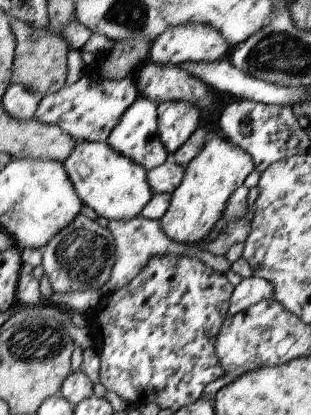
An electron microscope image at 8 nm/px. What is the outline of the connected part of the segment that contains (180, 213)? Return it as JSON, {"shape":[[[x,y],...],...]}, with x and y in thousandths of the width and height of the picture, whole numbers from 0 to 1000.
{"shape":[[[682,301],[656,359],[592,405],[592,431],[579,451],[550,465],[547,499],[514,528],[514,547],[534,571],[598,590],[662,583],[662,571],[695,547],[727,504],[727,484],[778,448],[785,431],[814,407],[810,376],[740,345]]]}

